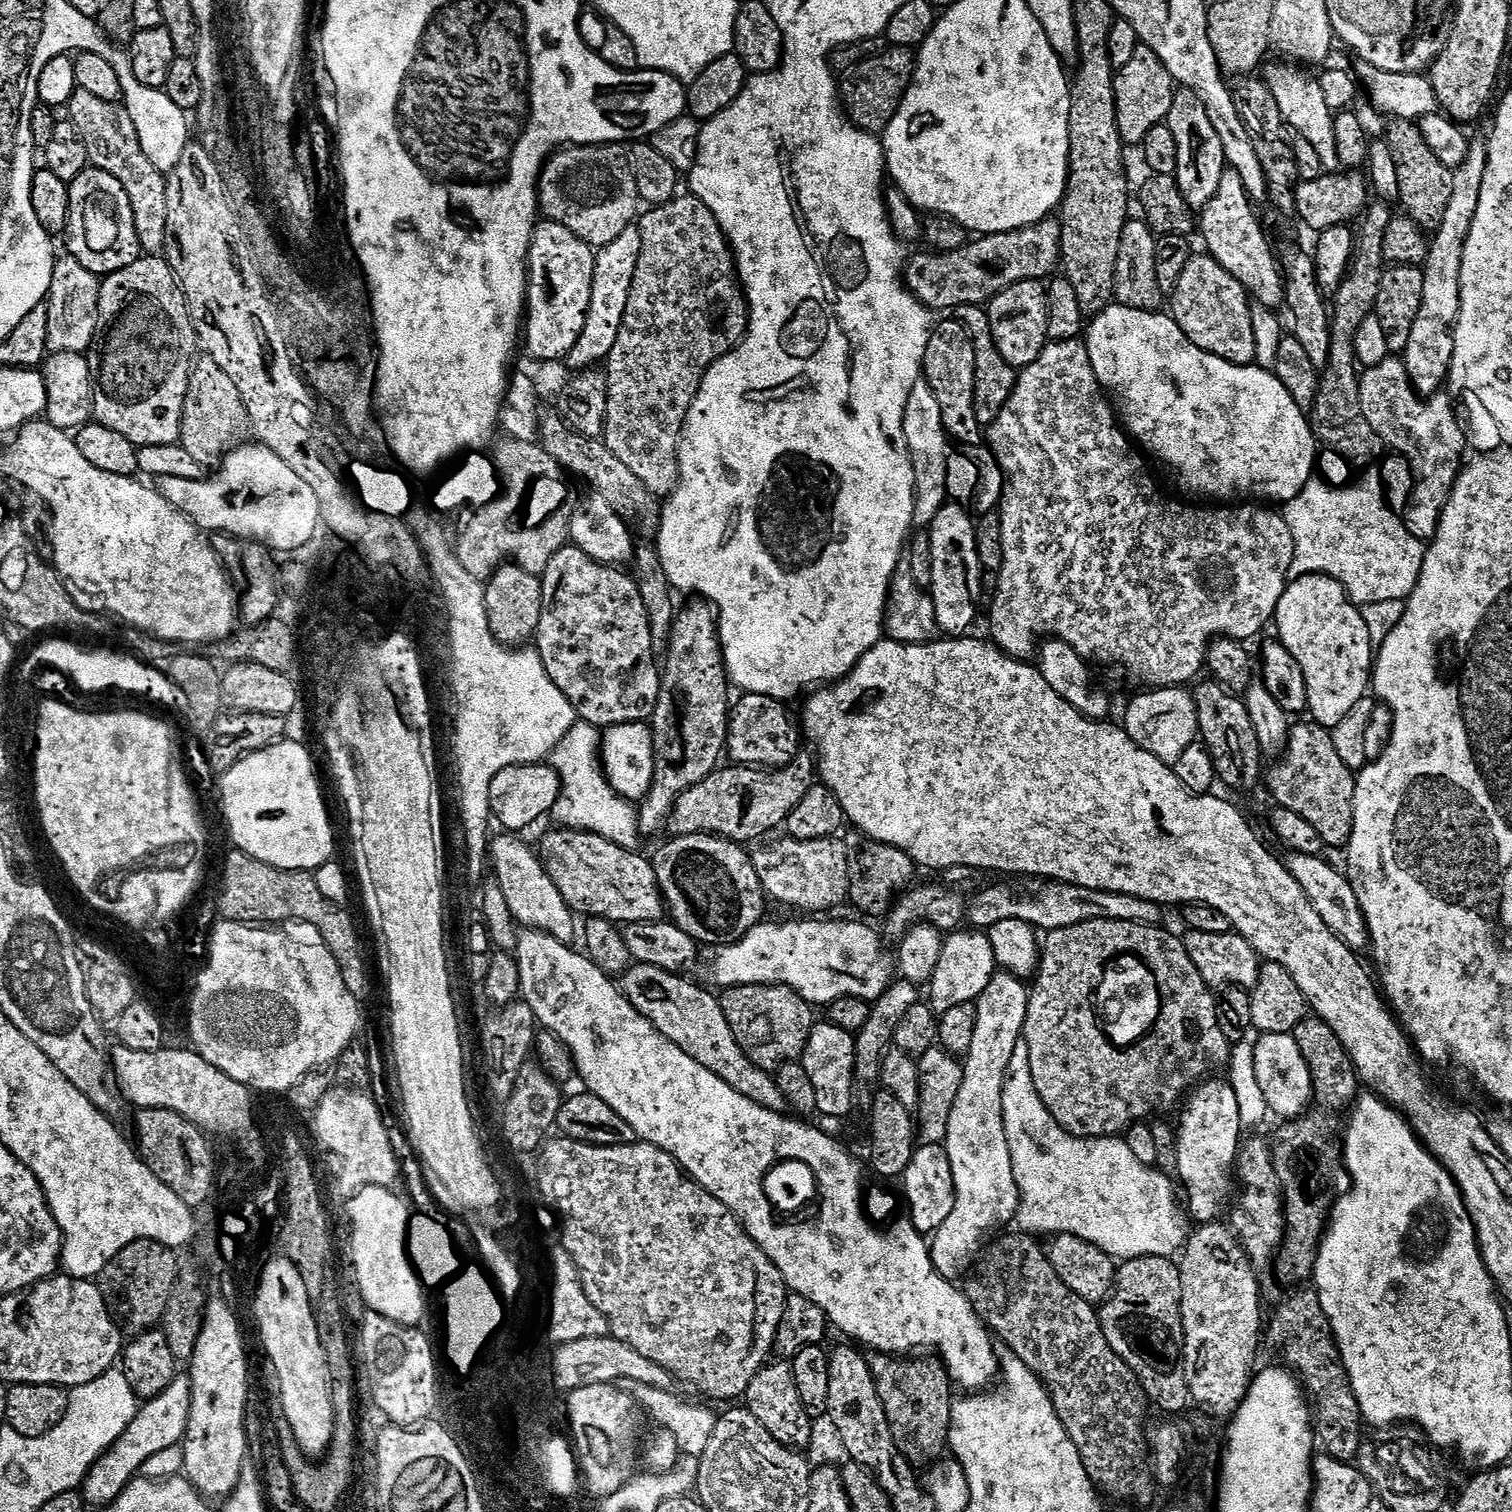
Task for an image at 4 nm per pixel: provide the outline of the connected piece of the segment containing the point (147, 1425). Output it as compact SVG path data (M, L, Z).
M177 1375L171 1386L162 1394L147 1401L137 1411L134 1422L124 1431L122 1438L112 1444L112 1447L101 1456L99 1462L88 1471L88 1477L82 1485L82 1495L89 1505L113 1504L126 1490L130 1481L137 1479L136 1472L147 1465L154 1454L162 1450L170 1450L177 1447L184 1439L184 1433L188 1431L188 1415L192 1405L192 1382L187 1375Z

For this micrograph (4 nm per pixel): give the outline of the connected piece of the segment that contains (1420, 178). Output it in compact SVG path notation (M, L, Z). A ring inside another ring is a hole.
M1393 119L1387 125L1386 139L1390 154L1393 155L1395 169L1398 172L1398 201L1403 215L1410 217L1425 230L1435 230L1446 214L1446 205L1450 202L1450 194L1454 190L1453 169L1442 166L1434 150L1426 146L1426 138L1422 138L1419 123L1410 120Z

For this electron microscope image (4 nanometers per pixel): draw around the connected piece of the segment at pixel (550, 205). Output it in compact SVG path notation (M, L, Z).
M572 144L553 152L540 174L538 191L540 212L596 250L633 227L642 212L632 158L624 144Z

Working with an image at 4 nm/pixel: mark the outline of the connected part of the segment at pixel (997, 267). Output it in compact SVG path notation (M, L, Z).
M1059 219L1039 220L1036 224L1018 230L990 232L981 235L957 252L936 252L933 254L931 251L923 250L924 252L918 253L917 256L909 255L904 265L902 279L908 291L914 294L914 298L918 298L918 302L922 302L936 314L944 314L940 312L946 311L947 308L948 311L954 310L960 304L984 306L991 302L1004 288L1014 286L1018 282L1026 282L1027 280L1043 281L1044 276L1049 275L1048 277L1051 277L1053 275L1051 272L1055 268L1057 271L1060 264L1061 242L1062 230L1060 229Z

